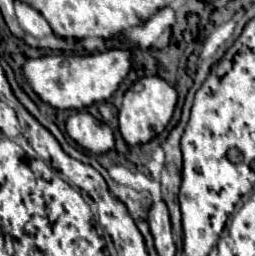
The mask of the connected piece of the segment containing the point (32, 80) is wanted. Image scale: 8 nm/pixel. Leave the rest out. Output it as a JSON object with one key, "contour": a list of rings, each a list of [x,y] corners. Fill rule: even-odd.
{"contour":[[[108,49],[96,55],[72,55],[66,59],[64,55],[44,55],[38,59],[28,59],[24,65],[24,75],[36,95],[50,103],[56,109],[86,109],[92,103],[106,101],[118,85],[126,79],[132,69],[132,55],[128,49]]]}

